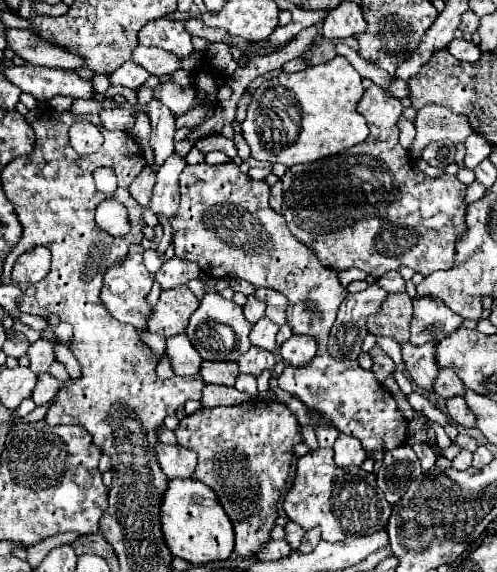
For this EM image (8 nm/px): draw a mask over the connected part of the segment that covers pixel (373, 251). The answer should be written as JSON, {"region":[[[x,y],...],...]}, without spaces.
{"region":[[[373,84],[365,90],[357,112],[365,116],[369,124],[371,132],[367,140],[331,158],[291,166],[283,174],[281,214],[287,220],[291,234],[307,248],[315,250],[319,262],[333,270],[361,268],[363,272],[379,278],[381,274],[397,270],[399,266],[409,266],[423,276],[429,276],[435,270],[451,268],[455,254],[455,236],[459,236],[463,230],[463,216],[467,210],[467,204],[463,202],[467,186],[449,174],[431,178],[411,164],[397,138],[397,120],[403,112],[403,106],[397,98],[387,96],[379,86]]]}

